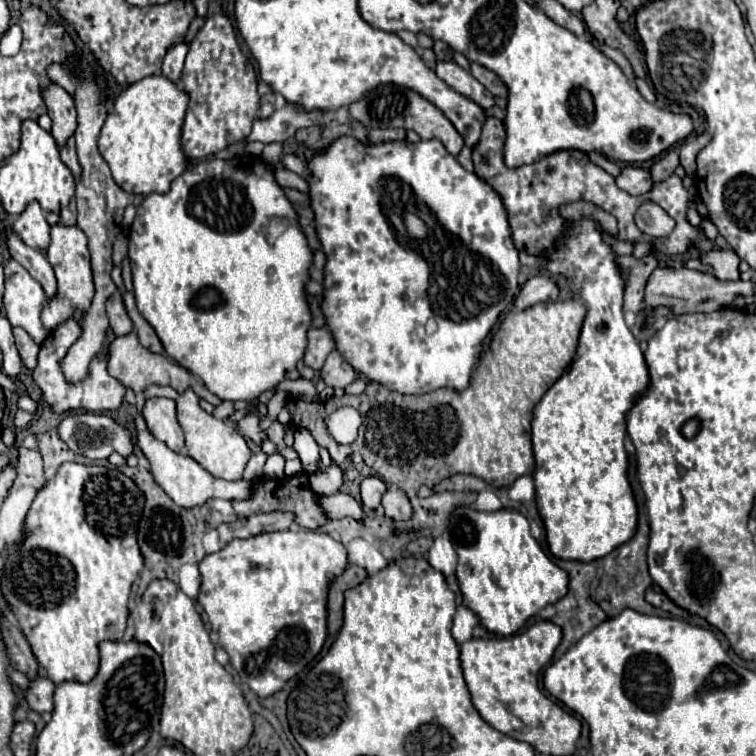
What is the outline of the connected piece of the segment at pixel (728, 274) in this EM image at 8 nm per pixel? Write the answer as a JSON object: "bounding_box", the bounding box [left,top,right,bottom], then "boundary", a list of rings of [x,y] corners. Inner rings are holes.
{"bounding_box":[702,248,740,280],"boundary":[[[732,248],[702,252],[702,264],[710,266],[710,274],[718,280],[738,280],[740,278],[740,258]]]}

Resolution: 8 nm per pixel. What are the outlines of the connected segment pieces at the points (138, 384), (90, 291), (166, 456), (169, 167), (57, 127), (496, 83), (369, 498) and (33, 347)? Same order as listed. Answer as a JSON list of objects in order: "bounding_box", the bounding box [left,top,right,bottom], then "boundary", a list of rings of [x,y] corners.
[{"bounding_box":[108,332,222,406],"boundary":[[[134,332],[126,334],[126,336],[118,336],[110,342],[110,346],[108,346],[108,372],[110,372],[110,376],[118,378],[126,388],[132,388],[136,394],[140,394],[146,386],[160,384],[160,386],[174,386],[180,394],[186,392],[186,388],[194,388],[194,392],[200,398],[208,400],[210,404],[214,404],[214,406],[222,404],[222,400],[218,396],[214,396],[212,392],[206,390],[206,386],[202,384],[200,378],[192,376],[186,368],[172,362],[166,354],[154,354],[148,348],[144,348]]]},{"bounding_box":[42,224,94,332],"boundary":[[[56,224],[50,228],[52,242],[46,250],[46,256],[56,272],[56,282],[58,282],[58,292],[48,300],[42,320],[48,332],[52,332],[58,324],[66,322],[68,318],[74,316],[74,310],[86,312],[90,308],[92,296],[94,296],[94,284],[92,284],[92,270],[90,270],[90,254],[86,246],[86,234],[78,226],[64,226]]]},{"bounding_box":[132,410,258,508],"boundary":[[[140,410],[136,412],[136,416],[132,418],[134,422],[134,440],[136,440],[136,446],[140,448],[140,452],[146,456],[148,464],[150,464],[150,474],[154,476],[156,484],[164,488],[164,492],[178,504],[178,506],[184,506],[184,508],[194,508],[194,506],[200,506],[204,504],[208,498],[224,498],[224,500],[242,500],[250,494],[250,488],[258,482],[256,480],[236,480],[236,482],[226,482],[226,480],[220,480],[220,478],[214,478],[210,472],[206,472],[196,460],[192,460],[190,456],[184,456],[184,454],[178,454],[174,450],[170,450],[166,444],[162,444],[160,440],[156,440],[146,424],[144,424],[144,418],[140,414]]]},{"bounding_box":[98,76,188,194],"boundary":[[[148,76],[128,86],[108,114],[98,148],[108,162],[118,186],[134,194],[168,192],[170,182],[186,170],[186,156],[180,150],[180,128],[188,96],[166,76]]]},{"bounding_box":[42,84,76,146],"boundary":[[[50,84],[50,88],[42,88],[42,100],[48,106],[48,116],[52,118],[52,136],[60,146],[64,146],[66,138],[76,130],[76,110],[72,96],[58,84]]]},{"bounding_box":[470,62,506,96],"boundary":[[[472,62],[472,64],[470,64],[470,74],[472,74],[480,84],[484,84],[494,96],[506,96],[506,86],[504,86],[504,82],[502,82],[492,70],[488,70],[488,68]]]},{"bounding_box":[360,476,386,510],"boundary":[[[366,476],[360,484],[360,490],[362,490],[362,504],[364,508],[370,510],[380,506],[382,494],[386,492],[386,484],[378,476]]]},{"bounding_box":[14,328,38,370],"boundary":[[[14,328],[14,340],[18,344],[18,354],[22,356],[22,364],[28,368],[28,370],[34,370],[36,368],[36,356],[38,356],[38,344],[28,336],[26,330],[22,328]]]}]

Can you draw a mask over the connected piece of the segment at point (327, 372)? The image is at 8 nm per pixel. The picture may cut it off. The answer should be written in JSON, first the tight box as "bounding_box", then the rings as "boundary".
{"bounding_box":[320,350,356,388],"boundary":[[[334,350],[330,352],[330,356],[326,358],[322,370],[320,370],[320,376],[322,380],[326,382],[326,386],[332,386],[332,388],[346,388],[348,384],[354,382],[356,378],[356,372],[352,370],[352,366]]]}

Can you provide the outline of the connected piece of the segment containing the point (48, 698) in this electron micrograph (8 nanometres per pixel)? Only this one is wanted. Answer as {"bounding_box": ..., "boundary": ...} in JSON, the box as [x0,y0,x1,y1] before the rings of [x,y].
{"bounding_box":[24,678,54,712],"boundary":[[[38,678],[38,680],[30,680],[30,686],[24,690],[24,698],[28,702],[28,706],[34,712],[52,712],[54,704],[52,704],[52,694],[54,694],[54,682],[48,678]]]}

